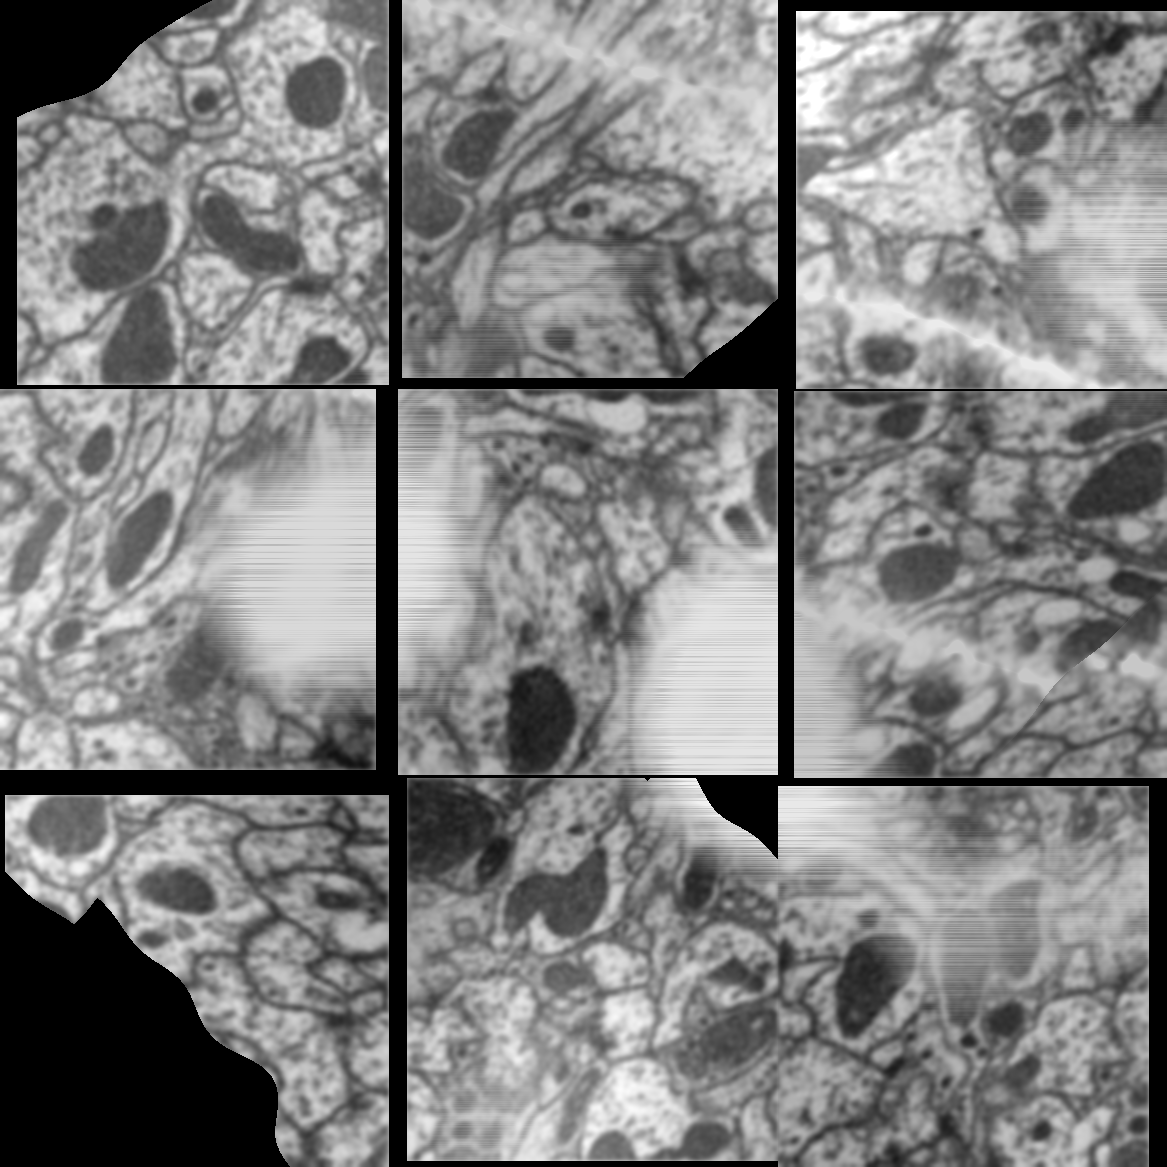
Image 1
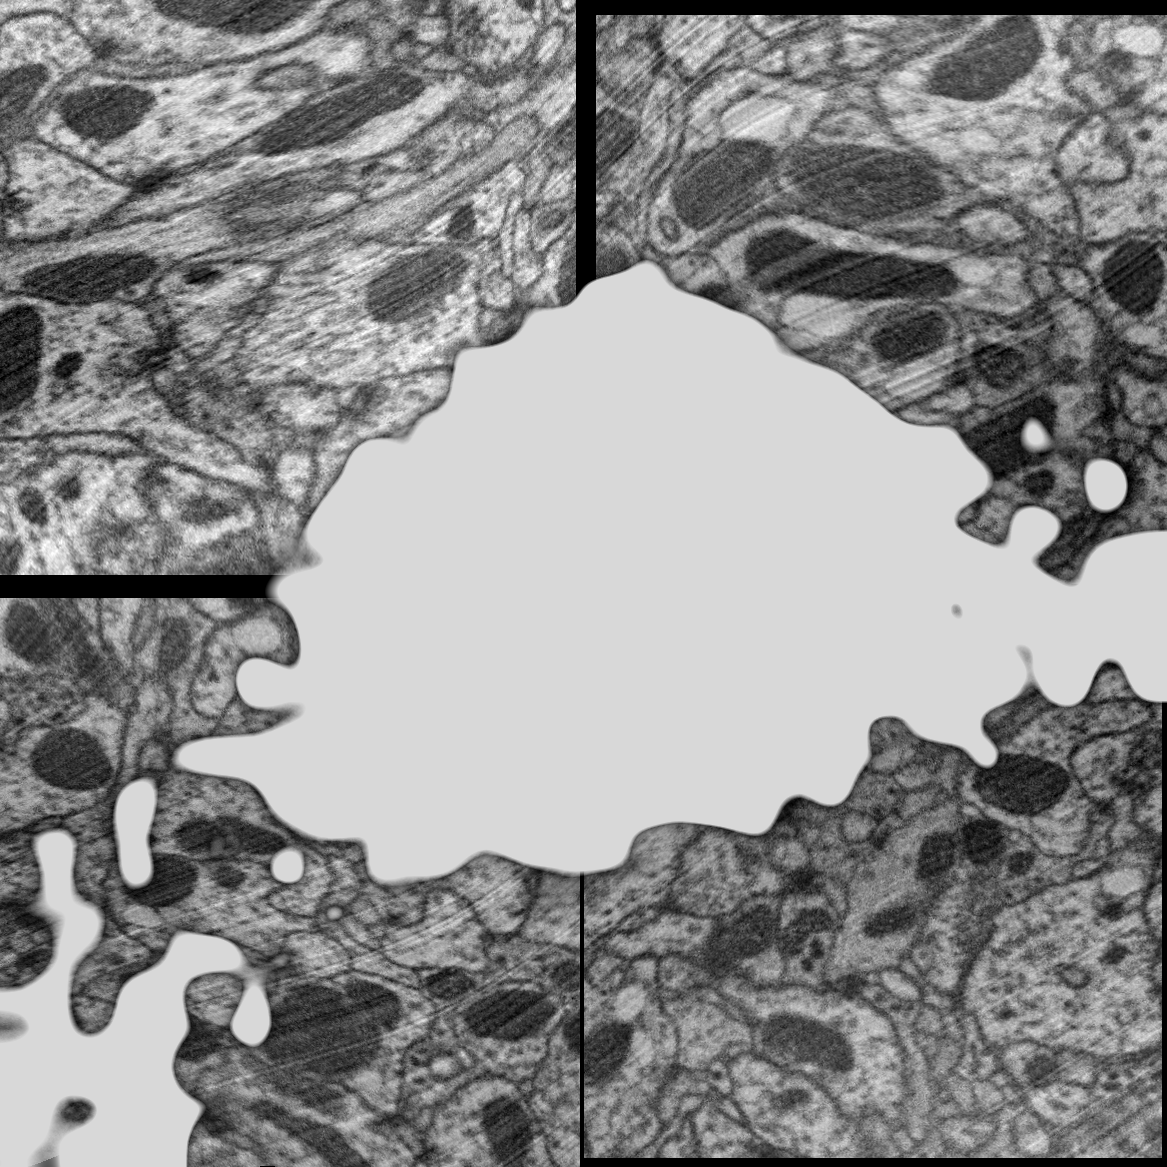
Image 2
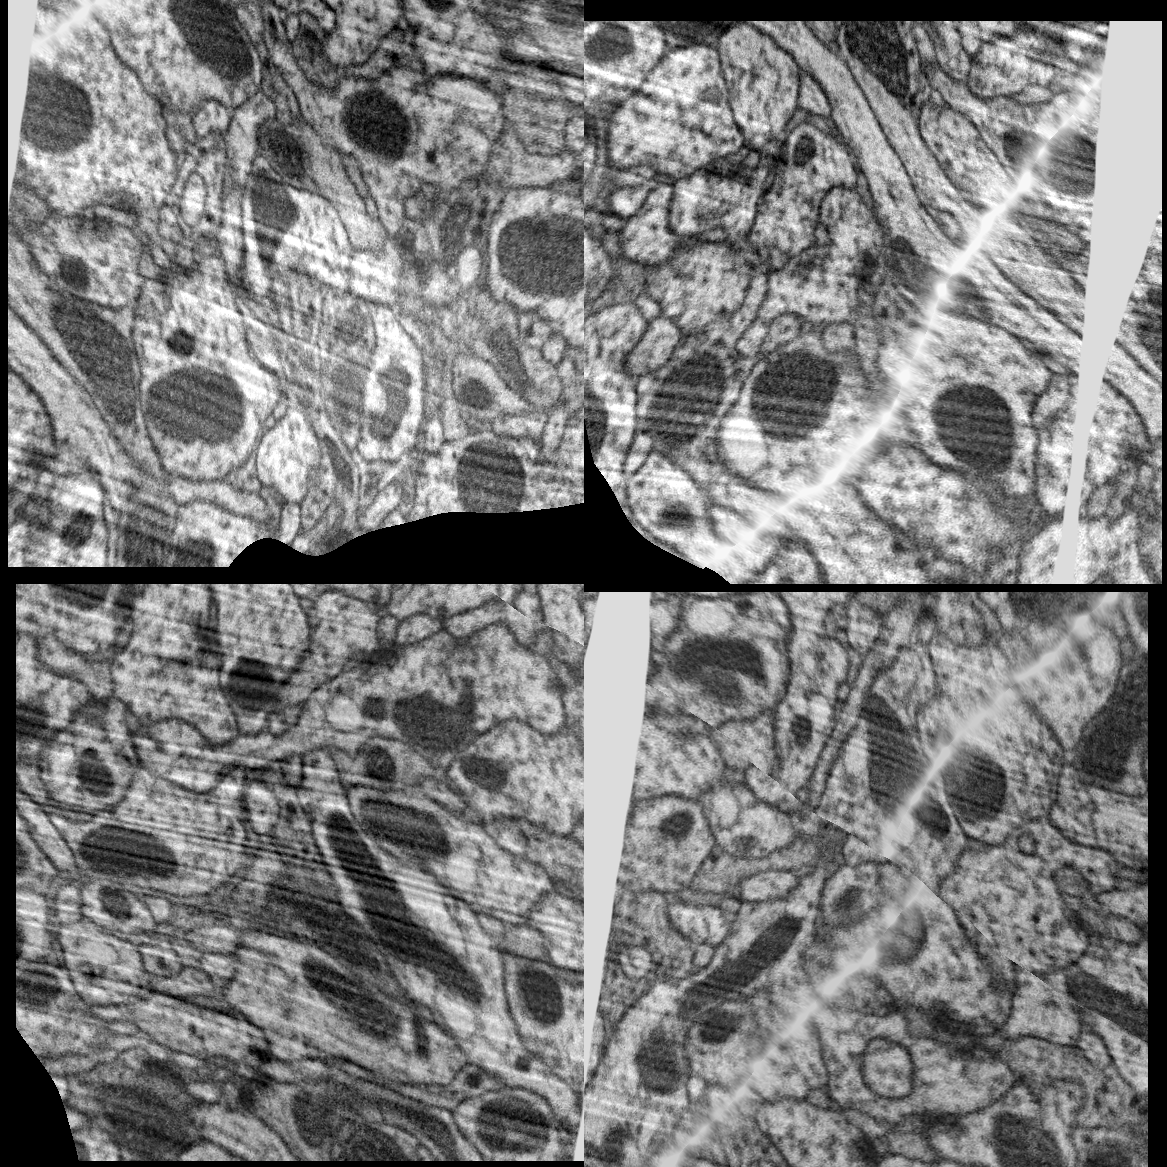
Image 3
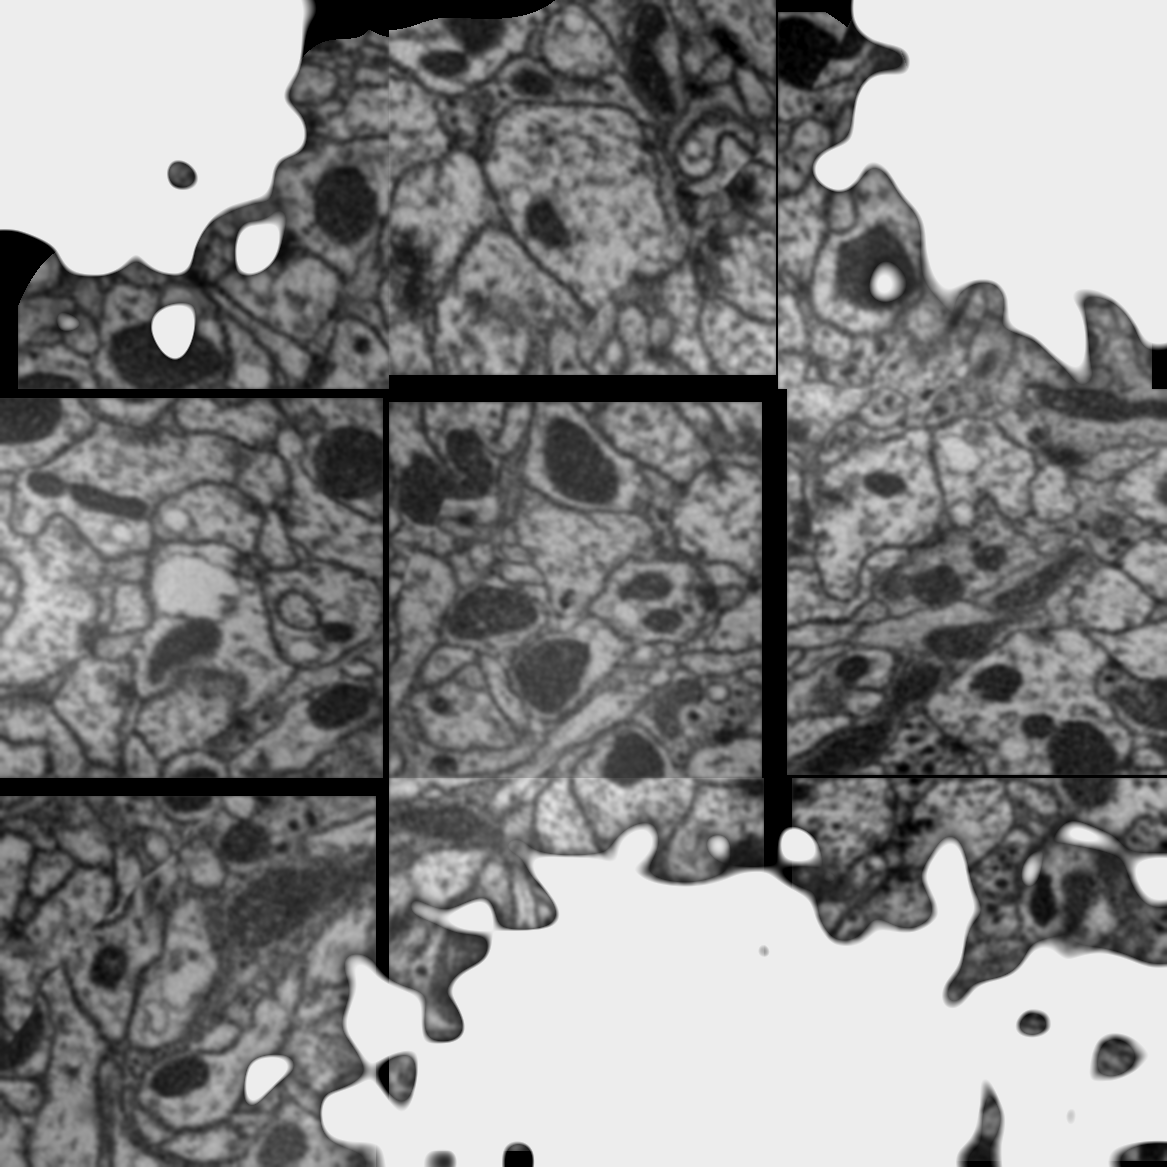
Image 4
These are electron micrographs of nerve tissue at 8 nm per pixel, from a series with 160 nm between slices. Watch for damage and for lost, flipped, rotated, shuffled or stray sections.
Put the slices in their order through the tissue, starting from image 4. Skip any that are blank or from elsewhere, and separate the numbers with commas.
4, 1, 3, 2

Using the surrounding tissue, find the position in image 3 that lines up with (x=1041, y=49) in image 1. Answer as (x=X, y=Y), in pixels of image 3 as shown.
(x=867, y=1063)

